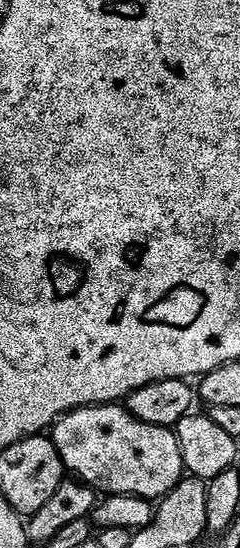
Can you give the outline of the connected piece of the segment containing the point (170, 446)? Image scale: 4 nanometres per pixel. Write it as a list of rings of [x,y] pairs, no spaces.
[[[121,405],[80,407],[69,411],[53,424],[51,438],[59,457],[65,463],[66,472],[72,473],[80,482],[88,483],[106,496],[130,495],[160,501],[171,489],[177,487],[186,474],[176,434],[170,428],[139,421]]]

